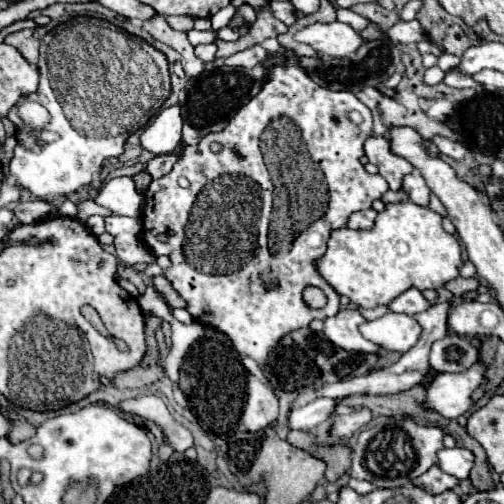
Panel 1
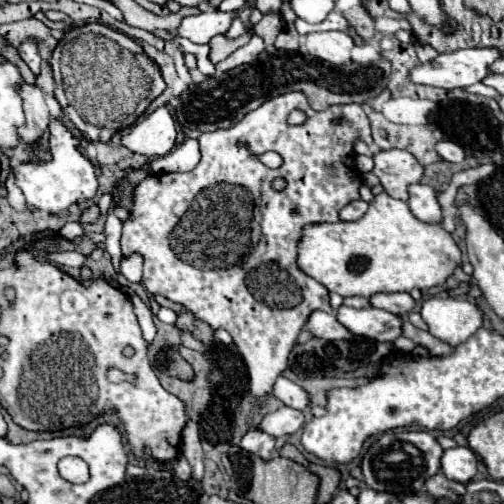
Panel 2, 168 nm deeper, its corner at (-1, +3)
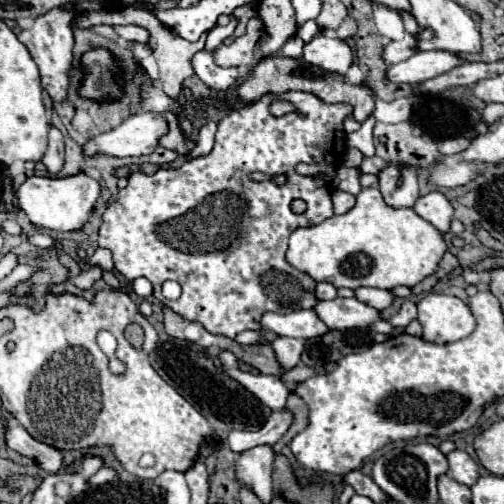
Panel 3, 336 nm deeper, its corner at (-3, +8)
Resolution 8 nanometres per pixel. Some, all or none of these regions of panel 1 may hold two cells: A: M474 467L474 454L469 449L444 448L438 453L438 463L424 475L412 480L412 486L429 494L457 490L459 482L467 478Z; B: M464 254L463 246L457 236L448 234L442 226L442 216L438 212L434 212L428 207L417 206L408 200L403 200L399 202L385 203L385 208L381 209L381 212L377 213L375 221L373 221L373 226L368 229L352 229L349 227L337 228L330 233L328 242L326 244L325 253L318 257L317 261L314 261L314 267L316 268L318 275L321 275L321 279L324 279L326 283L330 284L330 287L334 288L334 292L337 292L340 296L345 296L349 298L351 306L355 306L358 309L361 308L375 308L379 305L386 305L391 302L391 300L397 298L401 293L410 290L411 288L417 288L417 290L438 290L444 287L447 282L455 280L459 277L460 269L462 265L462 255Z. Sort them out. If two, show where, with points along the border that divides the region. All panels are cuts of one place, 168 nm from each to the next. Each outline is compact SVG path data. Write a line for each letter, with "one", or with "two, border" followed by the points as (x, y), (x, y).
A: two, border (438, 464), (443, 471), (459, 481)
B: one

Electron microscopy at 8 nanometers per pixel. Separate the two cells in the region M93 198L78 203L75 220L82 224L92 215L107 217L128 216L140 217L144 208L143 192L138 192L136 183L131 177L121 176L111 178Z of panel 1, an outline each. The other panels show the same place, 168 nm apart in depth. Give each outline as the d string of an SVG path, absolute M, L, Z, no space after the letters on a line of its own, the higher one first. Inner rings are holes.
M121 176L111 178L100 190L97 190L93 200L100 206L105 206L113 216L140 217L144 208L143 192L138 192L136 183L131 177Z
M93 198L85 199L84 202L78 203L77 213L75 216L75 220L78 220L82 224L87 222L87 219L92 215L99 215L103 217L107 217L111 215L111 211L105 206L100 206L100 204L96 204Z

